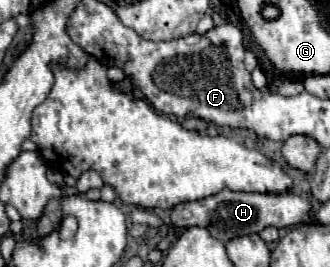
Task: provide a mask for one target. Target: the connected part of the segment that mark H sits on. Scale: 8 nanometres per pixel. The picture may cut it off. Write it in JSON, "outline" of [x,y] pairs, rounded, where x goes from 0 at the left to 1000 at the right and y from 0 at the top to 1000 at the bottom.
{"outline":[[[667,712],[661,727],[642,727],[612,749],[533,764],[521,779],[515,824],[539,854],[576,854],[576,846],[624,854],[667,906],[691,906],[715,884],[776,876],[806,846],[861,854],[903,831],[933,831],[933,794],[939,794],[939,757],[897,727],[788,727],[788,719]]]}

